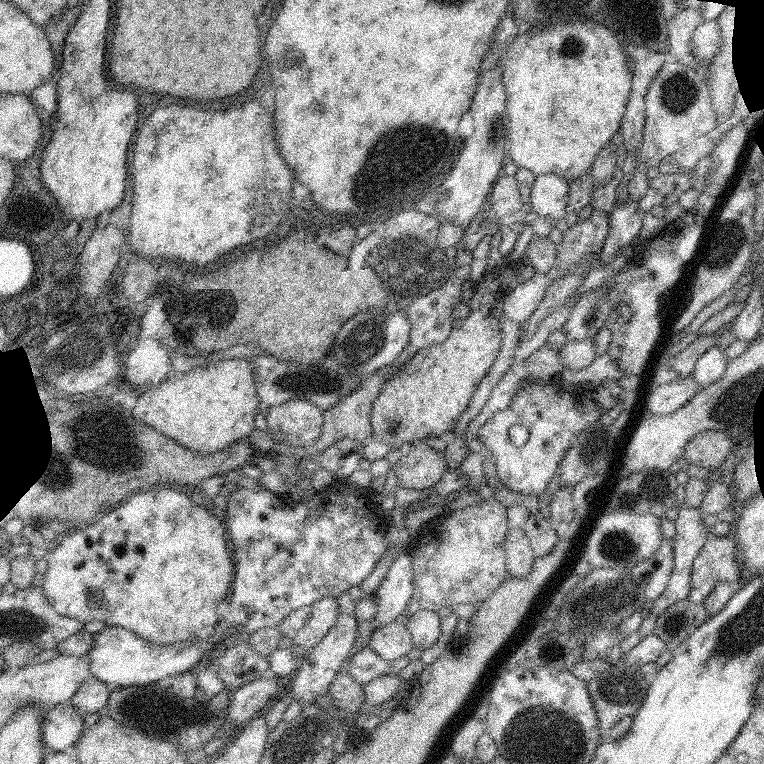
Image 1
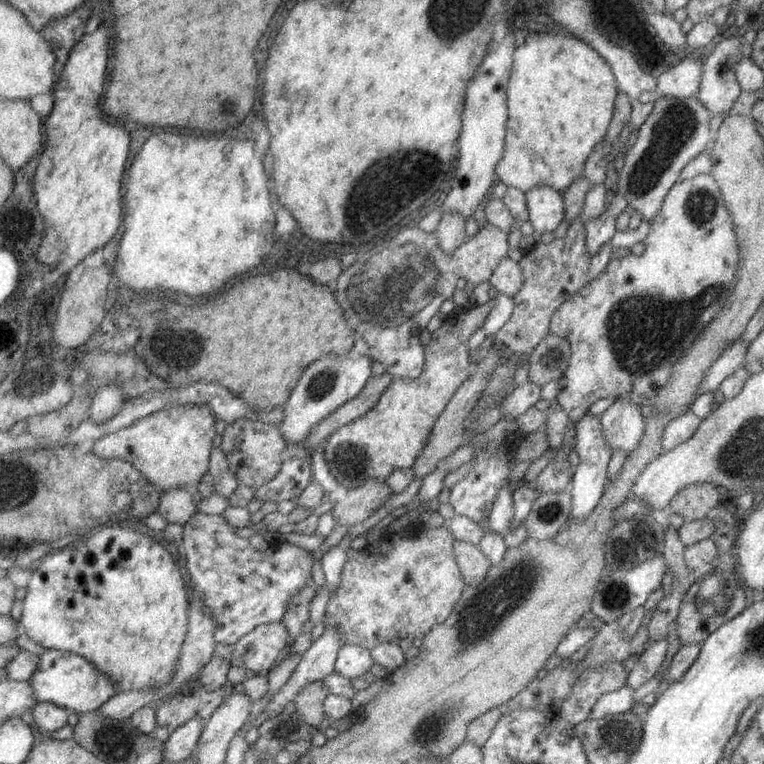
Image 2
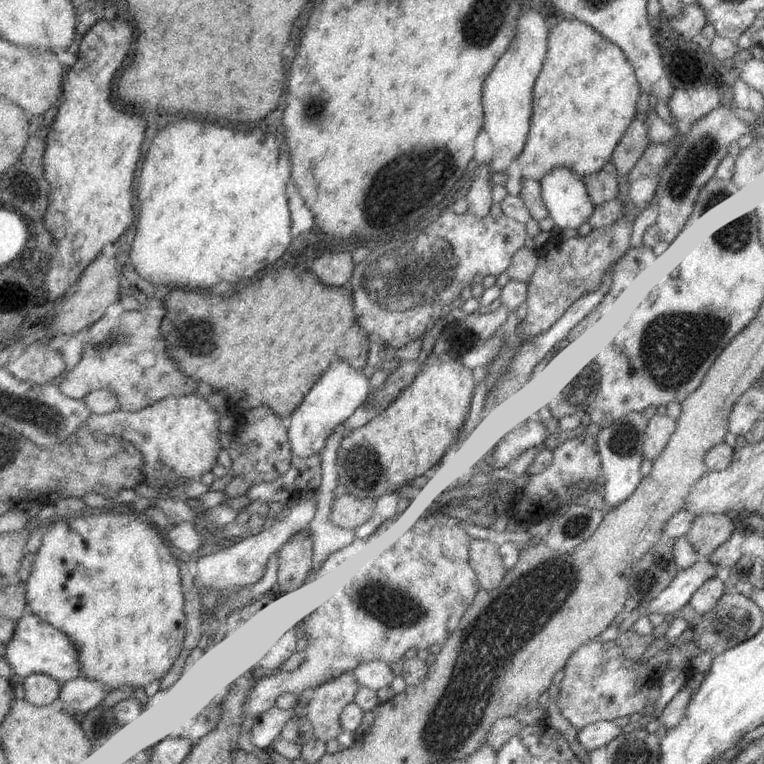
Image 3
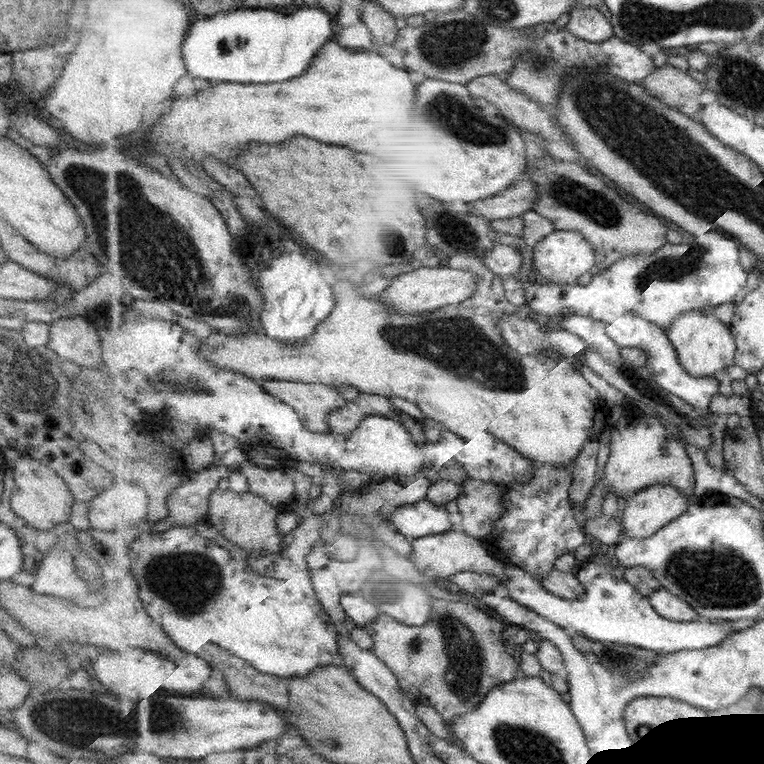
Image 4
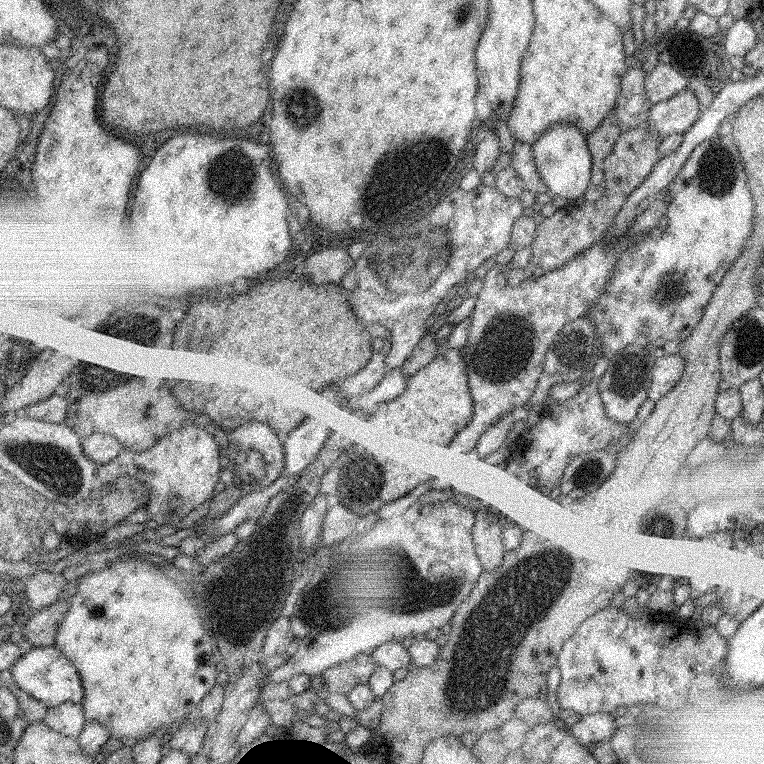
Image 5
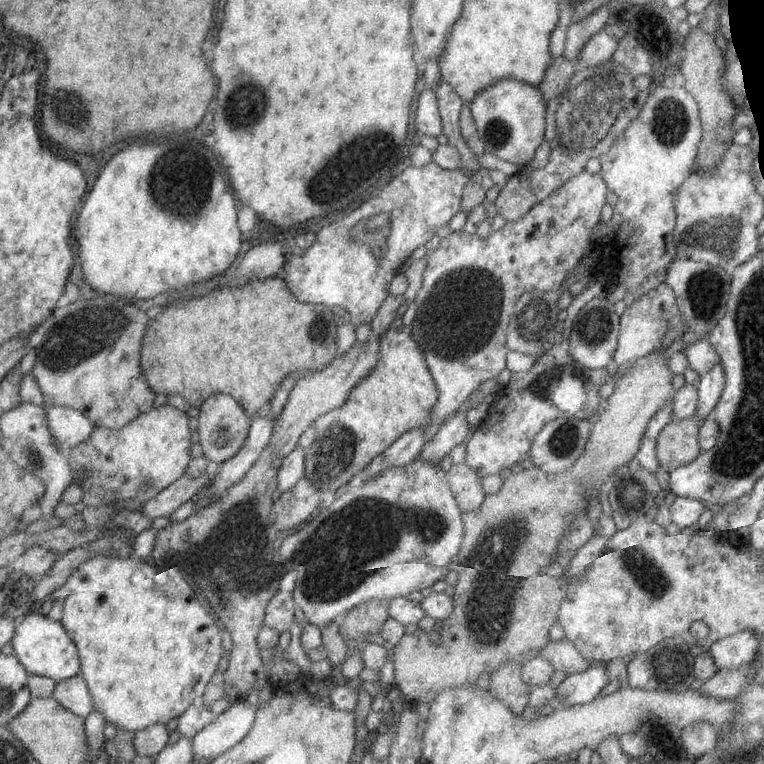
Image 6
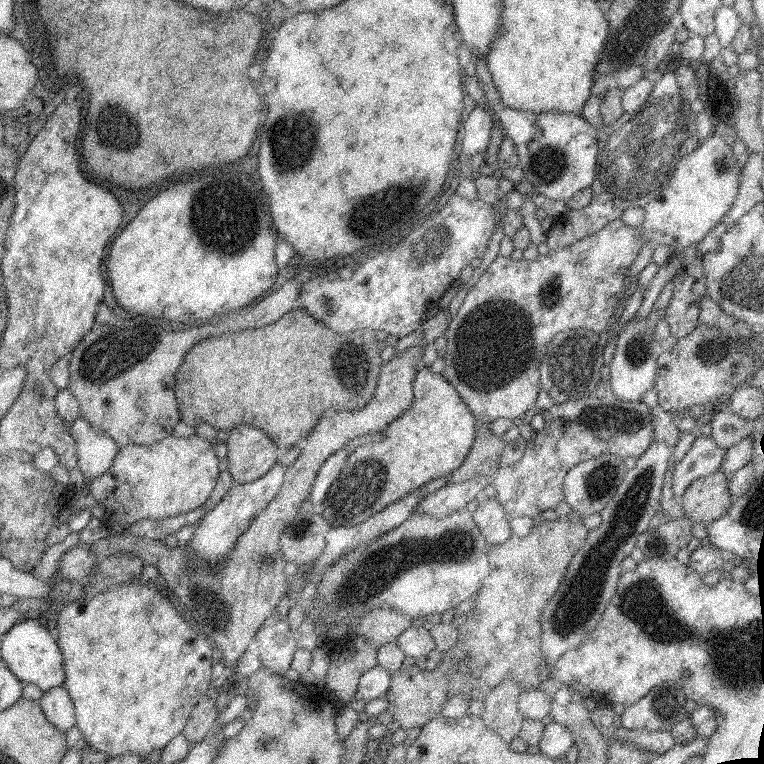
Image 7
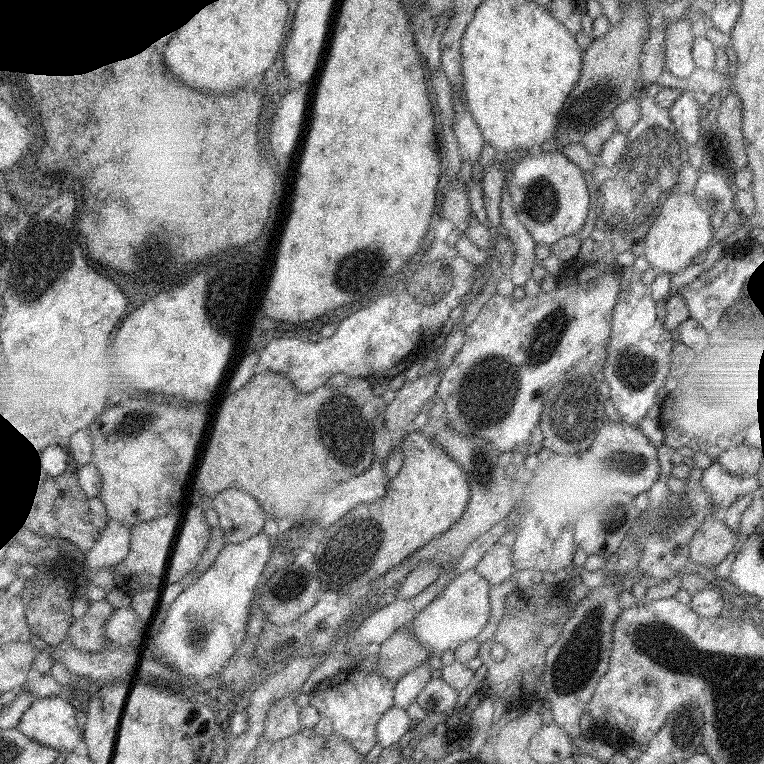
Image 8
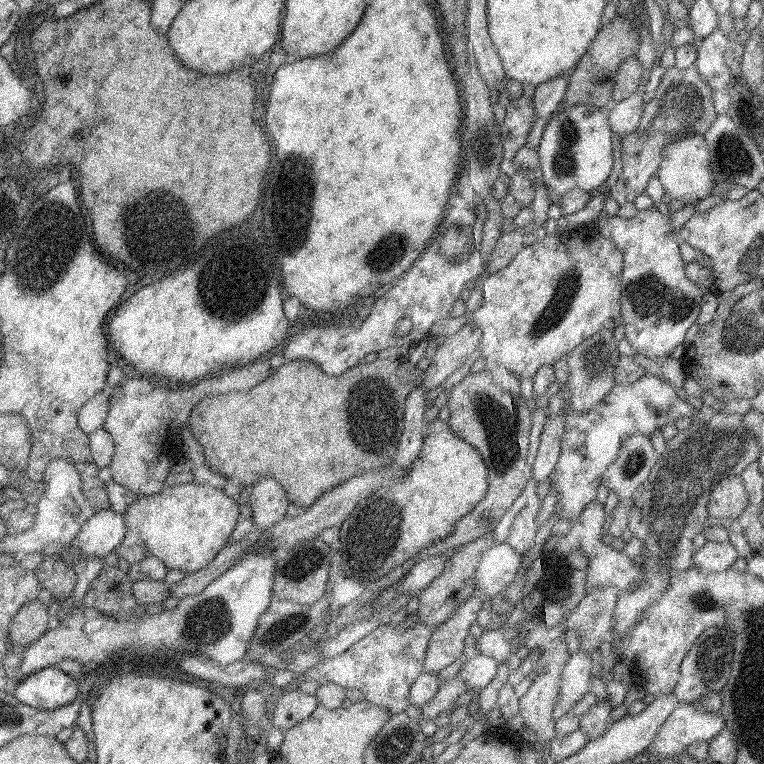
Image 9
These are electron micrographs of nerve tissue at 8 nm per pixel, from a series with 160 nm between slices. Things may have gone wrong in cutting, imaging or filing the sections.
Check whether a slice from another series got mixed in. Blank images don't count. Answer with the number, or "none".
4

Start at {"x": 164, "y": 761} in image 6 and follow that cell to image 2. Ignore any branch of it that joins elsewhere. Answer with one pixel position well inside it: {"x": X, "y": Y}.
{"x": 180, "y": 745}

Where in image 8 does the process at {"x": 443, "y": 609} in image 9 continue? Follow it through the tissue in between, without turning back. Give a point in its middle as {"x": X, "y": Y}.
{"x": 401, "y": 652}

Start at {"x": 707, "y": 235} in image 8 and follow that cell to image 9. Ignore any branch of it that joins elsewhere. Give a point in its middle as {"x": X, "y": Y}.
{"x": 684, "y": 171}

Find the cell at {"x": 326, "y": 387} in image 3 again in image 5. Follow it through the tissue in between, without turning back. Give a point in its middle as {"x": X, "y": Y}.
{"x": 304, "y": 441}

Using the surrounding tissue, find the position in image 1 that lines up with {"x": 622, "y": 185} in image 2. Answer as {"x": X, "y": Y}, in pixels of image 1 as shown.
{"x": 630, "y": 162}

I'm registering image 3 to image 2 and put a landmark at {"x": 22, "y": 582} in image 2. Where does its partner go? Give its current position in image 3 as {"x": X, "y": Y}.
{"x": 13, "y": 541}

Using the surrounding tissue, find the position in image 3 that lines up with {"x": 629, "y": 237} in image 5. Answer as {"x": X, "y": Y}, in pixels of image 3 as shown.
{"x": 631, "y": 268}

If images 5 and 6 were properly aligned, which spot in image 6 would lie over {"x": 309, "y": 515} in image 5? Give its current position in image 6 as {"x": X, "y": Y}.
{"x": 281, "y": 482}

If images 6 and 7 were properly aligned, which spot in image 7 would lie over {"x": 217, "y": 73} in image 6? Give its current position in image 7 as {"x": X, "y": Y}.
{"x": 268, "y": 94}

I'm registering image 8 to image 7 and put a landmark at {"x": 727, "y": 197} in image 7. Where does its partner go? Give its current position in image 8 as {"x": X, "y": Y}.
{"x": 718, "y": 237}

